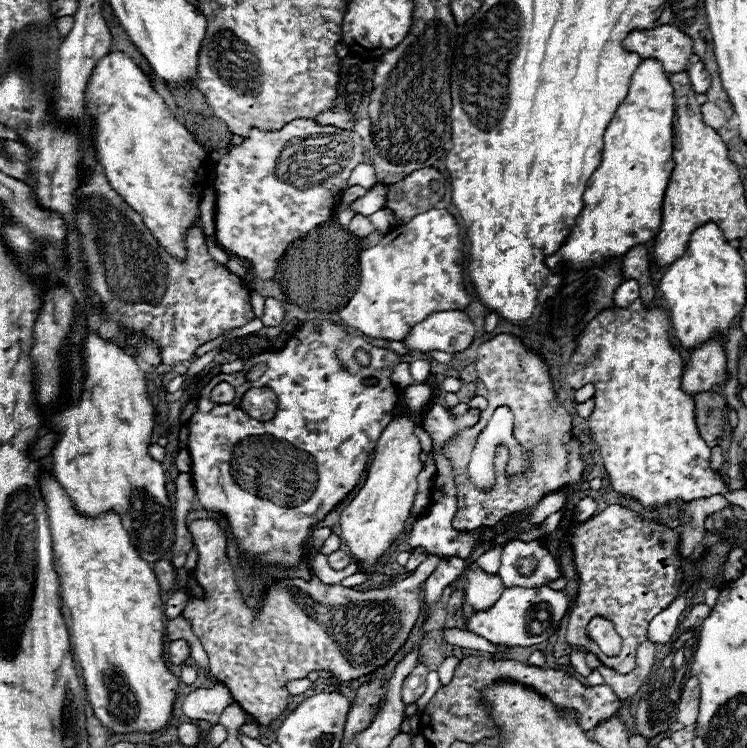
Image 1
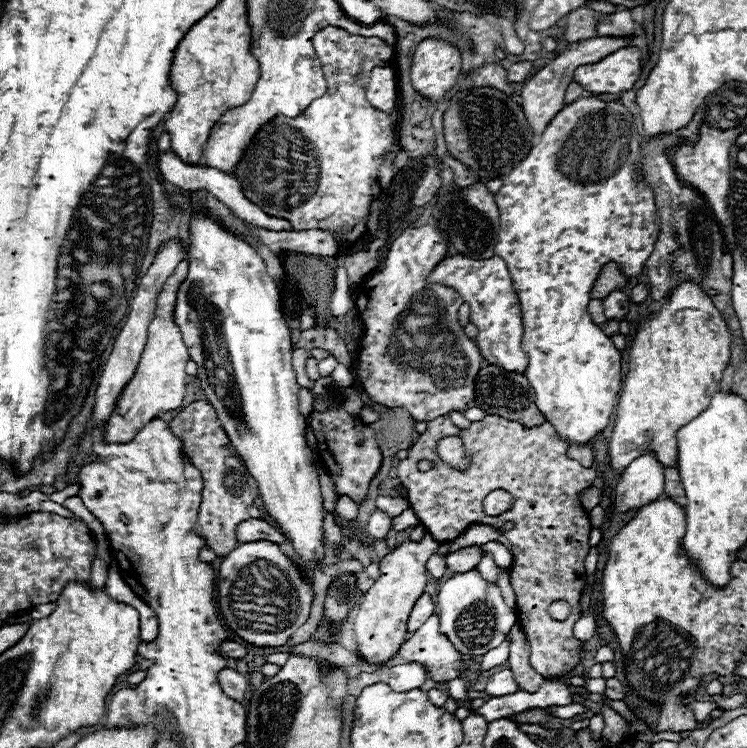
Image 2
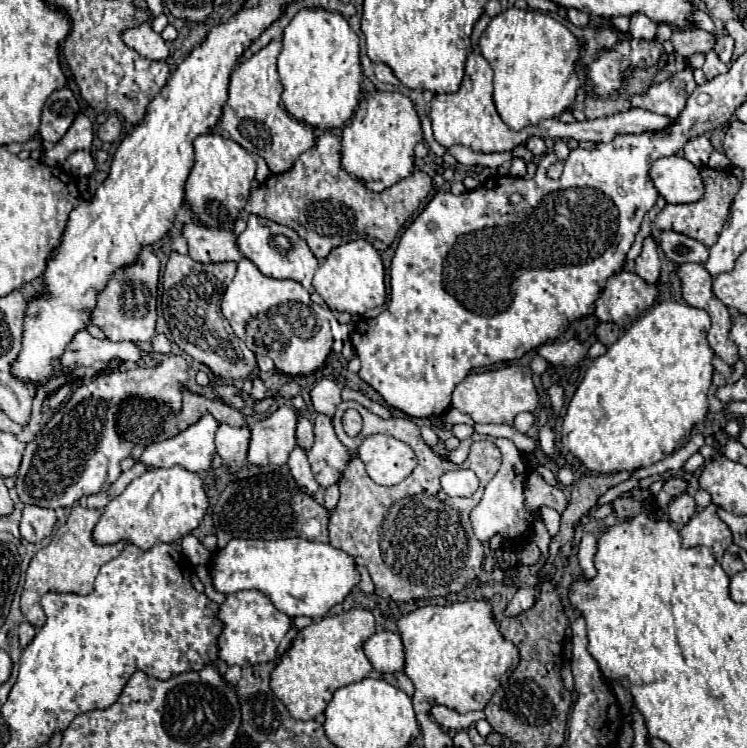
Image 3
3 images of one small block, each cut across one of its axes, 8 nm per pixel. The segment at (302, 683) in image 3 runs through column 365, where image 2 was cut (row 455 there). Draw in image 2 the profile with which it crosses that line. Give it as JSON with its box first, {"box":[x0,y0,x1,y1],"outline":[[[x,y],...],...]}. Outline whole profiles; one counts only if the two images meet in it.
{"box":[608,282,730,472],"outline":[[[682,282],[670,298],[662,300],[662,308],[648,318],[642,320],[640,332],[634,338],[630,350],[630,364],[624,388],[620,392],[620,400],[616,406],[616,422],[614,432],[608,442],[610,466],[616,472],[624,472],[624,468],[634,462],[638,456],[646,452],[654,452],[656,460],[664,468],[672,468],[678,462],[678,438],[676,432],[702,414],[720,388],[722,374],[730,362],[730,330],[722,314],[714,308],[712,300],[692,282]]]}

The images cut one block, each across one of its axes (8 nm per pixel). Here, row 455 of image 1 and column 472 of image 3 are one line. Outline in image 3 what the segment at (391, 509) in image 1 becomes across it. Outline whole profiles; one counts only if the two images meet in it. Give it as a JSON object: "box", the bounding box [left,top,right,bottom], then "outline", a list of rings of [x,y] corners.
{"box":[452,366,540,424],"outline":[[[506,366],[500,370],[468,374],[452,394],[452,408],[468,414],[474,422],[482,424],[514,424],[516,414],[534,412],[540,404],[538,392],[532,382],[532,372],[526,366]]]}

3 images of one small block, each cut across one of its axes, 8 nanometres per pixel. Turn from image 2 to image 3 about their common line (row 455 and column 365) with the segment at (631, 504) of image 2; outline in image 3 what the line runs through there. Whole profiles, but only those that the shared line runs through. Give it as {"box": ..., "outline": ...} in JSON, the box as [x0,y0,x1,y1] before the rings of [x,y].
{"box":[364,630,406,674],"outline":[[[380,630],[372,638],[368,638],[364,644],[364,654],[372,662],[372,666],[382,674],[402,672],[406,664],[400,634],[388,630]]]}

